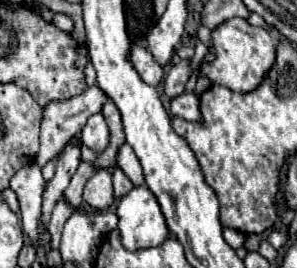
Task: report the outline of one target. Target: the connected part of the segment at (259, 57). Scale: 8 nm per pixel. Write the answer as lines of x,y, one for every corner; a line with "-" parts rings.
244,18
224,20
210,34
212,42
208,52
214,54
214,60
200,64
200,72
210,80
210,84
220,84
234,92
252,92
254,88
258,88
258,84
262,84
266,72
274,66
276,60
274,36
260,26
248,24

